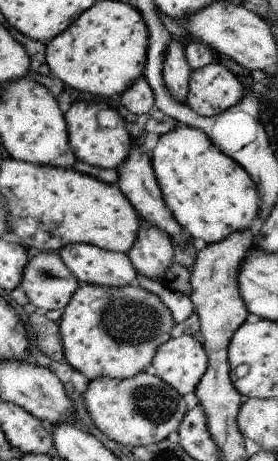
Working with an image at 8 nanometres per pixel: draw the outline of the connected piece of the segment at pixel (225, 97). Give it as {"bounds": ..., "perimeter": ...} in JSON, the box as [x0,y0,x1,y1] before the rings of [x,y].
{"bounds":[186,60,243,119],"perimeter":[[[216,60],[192,70],[186,105],[205,119],[222,114],[243,98],[243,84]]]}

